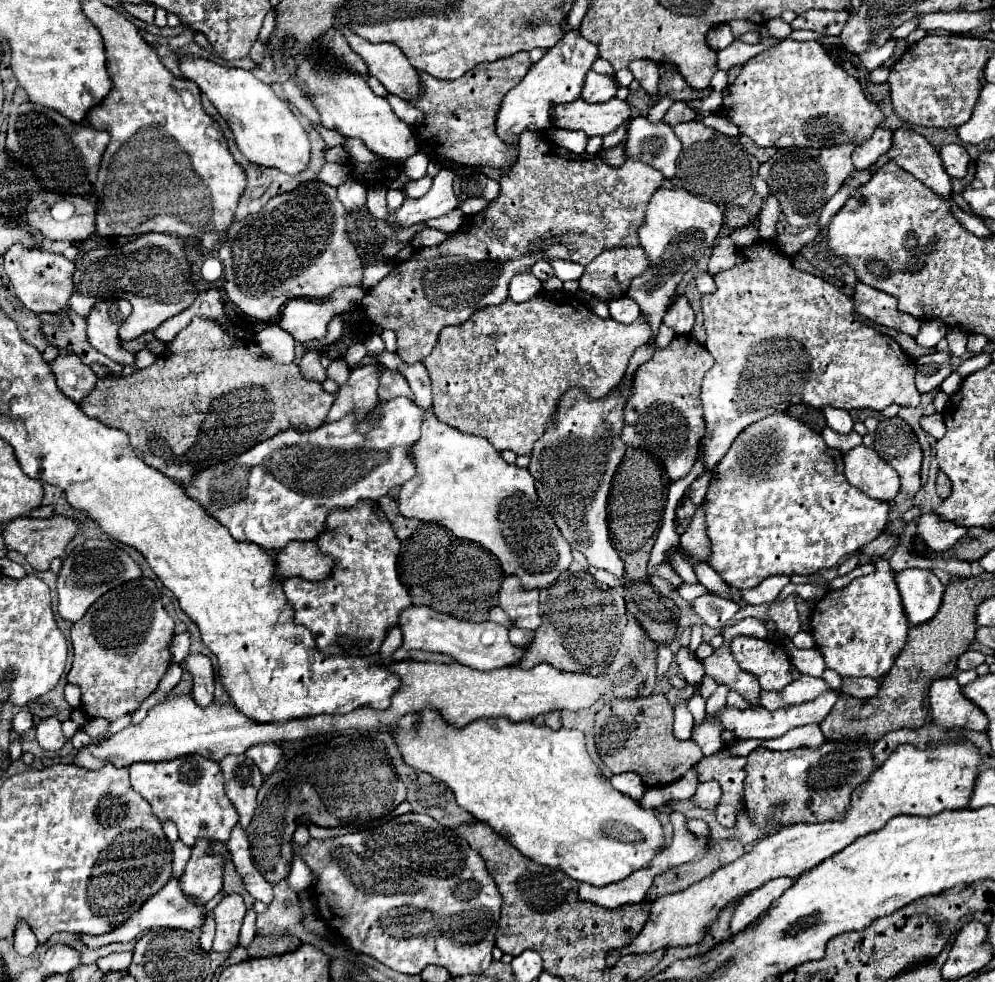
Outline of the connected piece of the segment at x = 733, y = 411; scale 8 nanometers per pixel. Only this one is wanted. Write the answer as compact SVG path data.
M756 242L752 246L740 248L736 266L714 276L718 290L714 294L702 296L704 312L704 330L706 330L706 350L714 356L712 370L704 376L702 382L702 408L706 420L706 434L702 438L706 474L702 474L684 496L684 506L676 512L676 532L682 534L696 508L706 496L710 486L708 470L716 466L722 456L732 446L734 438L748 428L750 424L784 412L790 404L810 404L814 408L834 406L842 410L852 408L872 408L884 410L890 404L900 406L918 406L920 392L914 386L914 360L902 352L894 338L888 338L874 328L860 324L854 318L852 298L846 296L834 284L816 278L812 274L800 272L792 266L790 258L772 244Z

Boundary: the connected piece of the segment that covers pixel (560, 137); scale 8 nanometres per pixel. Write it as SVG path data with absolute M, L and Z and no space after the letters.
M550 128L548 138L554 144L570 150L572 154L582 154L586 150L586 142L588 142L588 136L584 136L584 132L568 132L568 130L560 130L560 128Z

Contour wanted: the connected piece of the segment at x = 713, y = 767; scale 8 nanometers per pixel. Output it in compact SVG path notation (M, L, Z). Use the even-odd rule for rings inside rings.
M726 748L698 762L700 782L716 780L722 786L722 800L716 808L716 818L722 826L734 826L736 812L744 808L742 804L742 796L744 796L742 782L746 776L744 764L746 764L746 758L728 756Z

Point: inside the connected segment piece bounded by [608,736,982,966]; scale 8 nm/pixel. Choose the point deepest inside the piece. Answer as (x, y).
(920, 781)

